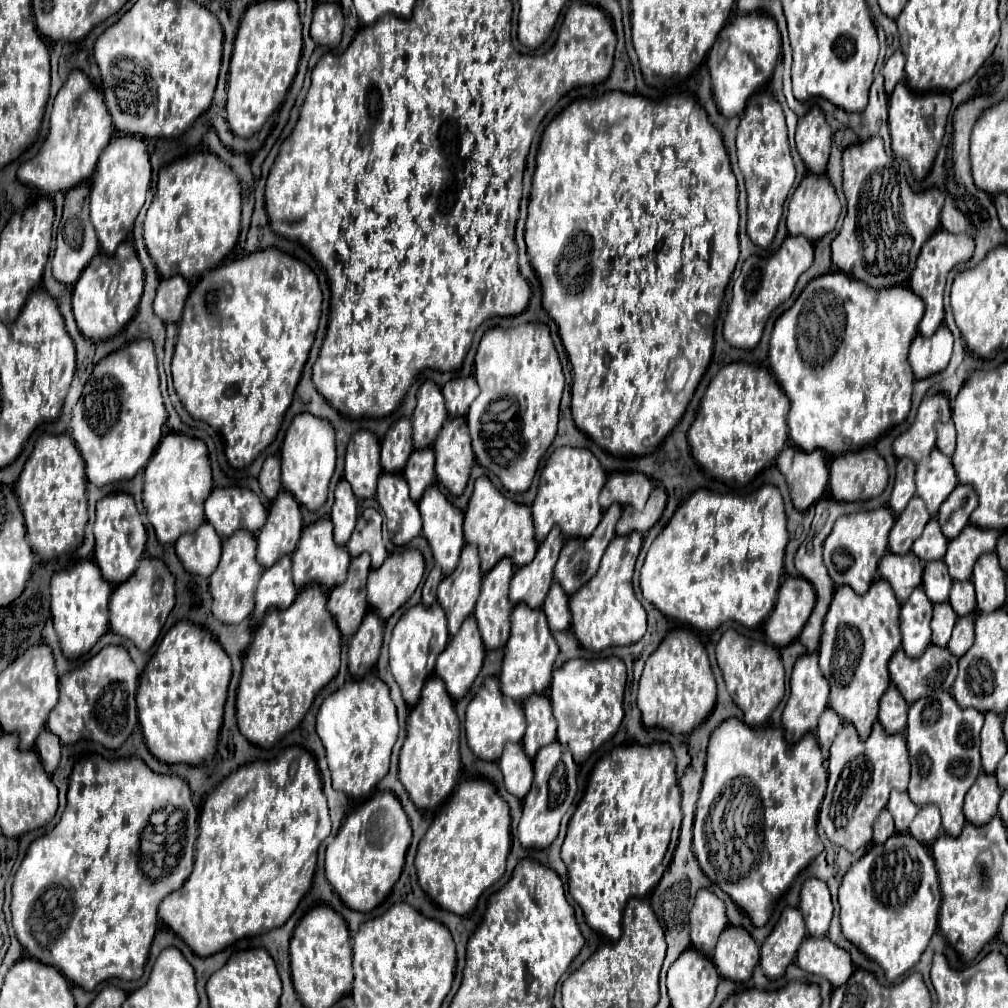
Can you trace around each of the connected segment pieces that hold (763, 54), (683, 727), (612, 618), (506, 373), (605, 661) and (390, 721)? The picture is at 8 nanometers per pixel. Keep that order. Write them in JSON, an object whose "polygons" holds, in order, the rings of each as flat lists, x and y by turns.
{"polygons":[[[746,14,728,22,718,34,716,44,708,52,708,68,712,76,712,92,718,104,718,110,732,118,740,114,746,106,746,98,762,84,772,78,774,66,778,62,782,48,780,32,768,14]],[[688,628,670,630,648,656,638,684,638,708,644,726,660,726,672,734,690,734,714,708,716,682,704,644]],[[630,532,626,536,616,536,606,548,598,572,582,590,570,596,572,630,586,650,604,650,610,646,626,646,638,642,646,634,646,610,638,602,632,588,634,564,642,546,642,534]],[[526,322,514,328,486,330,476,352,474,378,480,394,468,410,468,428,476,460,494,472,506,490,526,492,540,458,556,436,564,390,562,364,548,326]],[[608,656,598,660,574,658,554,670,550,684,550,700,558,720,558,742,562,742,580,764,602,742,612,738,622,722,622,696,626,686,626,666,620,658]],[[372,672,362,680,346,682,340,690,324,698,316,730,326,748,332,786,352,798,366,798,382,780,382,774,386,774,392,746,398,738,396,706,390,700,390,688]]]}

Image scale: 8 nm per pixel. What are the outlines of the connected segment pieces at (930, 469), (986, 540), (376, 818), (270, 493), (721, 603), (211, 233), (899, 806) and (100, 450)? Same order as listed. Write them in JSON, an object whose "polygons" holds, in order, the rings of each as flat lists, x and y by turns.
{"polygons":[[[932,450,928,458,916,464,916,494,924,500,926,510,936,516,940,504,956,488,958,478,952,460,940,450]],[[968,524,956,538,948,542,944,562,950,568,950,576,954,580,970,580,974,562,980,554,994,552,996,540,996,530,982,530,980,526]],[[374,792,340,826,338,836,326,848,326,878,344,904,358,912,370,912,400,878,412,828,398,798,390,792]],[[268,456,262,470,260,470,260,476,258,476,258,482,260,482,260,488,262,488,262,494,272,500,278,490,282,490,282,484,280,484,280,460,278,456]],[[764,484,746,498,720,496,710,490,696,490,670,518,658,538,652,542,640,570,640,588,644,598,664,616,690,625,698,632,712,632,726,620,754,628,762,624,772,606,784,572,784,548,788,544,788,518,784,500,774,484]],[[196,152,186,158,180,158,160,170,158,186,156,186,154,200,144,218,144,240,148,254,154,258,158,272,162,278,182,274,184,278,200,276,206,270,218,266,224,256,230,254,238,240,240,232,240,184,236,174,228,164,224,164,216,154,210,152]],[[892,792,890,802,888,802,888,810,896,822,896,832,904,834,904,832,908,832,908,826,916,816,918,806,910,800,908,792]],[[144,338,138,342,130,342,124,348,110,352,104,356,92,370,82,398,72,410,70,430,68,434,74,438,84,462,88,482,96,486,104,486,116,480,130,480,138,470,142,470,150,456,154,454,158,442,162,440,162,426,166,422,166,410,162,404,160,388,158,388,158,368,154,360,154,344]]]}

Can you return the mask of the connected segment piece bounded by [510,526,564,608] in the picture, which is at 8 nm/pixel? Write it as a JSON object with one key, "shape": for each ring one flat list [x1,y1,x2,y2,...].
{"shape":[[554,526,554,530,550,530,546,540,538,546,534,560,516,570,510,582,512,604,526,602,528,606,534,606,534,608,542,606,548,594,548,588,552,584,552,572,554,572,554,564,558,560,562,544,564,544,562,532,558,530,558,526]]}

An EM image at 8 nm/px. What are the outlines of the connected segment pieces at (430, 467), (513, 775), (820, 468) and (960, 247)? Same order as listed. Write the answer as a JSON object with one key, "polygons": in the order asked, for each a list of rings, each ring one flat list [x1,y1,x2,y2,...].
{"polygons":[[[422,448,414,450,408,458,408,464,404,468,404,478,410,486,410,498,420,500,422,492,434,484,434,450,432,448]],[[508,742,504,746,502,758,498,760,498,766,504,774,506,790,518,798,524,798,532,786,532,760,522,750,522,744]],[[786,446,776,458,776,466,784,474,792,502,798,510,806,510,826,492,828,462,822,450,804,452,800,448]],[[938,228,930,240,922,246,922,252,916,260,916,268,910,276,910,288,914,294,918,294,922,300,924,300,924,306,926,306,926,312,922,316,922,322,920,322,920,332,924,336,930,336,934,334,934,330,944,322,944,302,942,302,942,294,944,294,944,286,946,286,946,276,948,272,958,264,958,262,964,262,972,256,974,252,974,240,968,236,968,234,952,234,944,228]]]}

